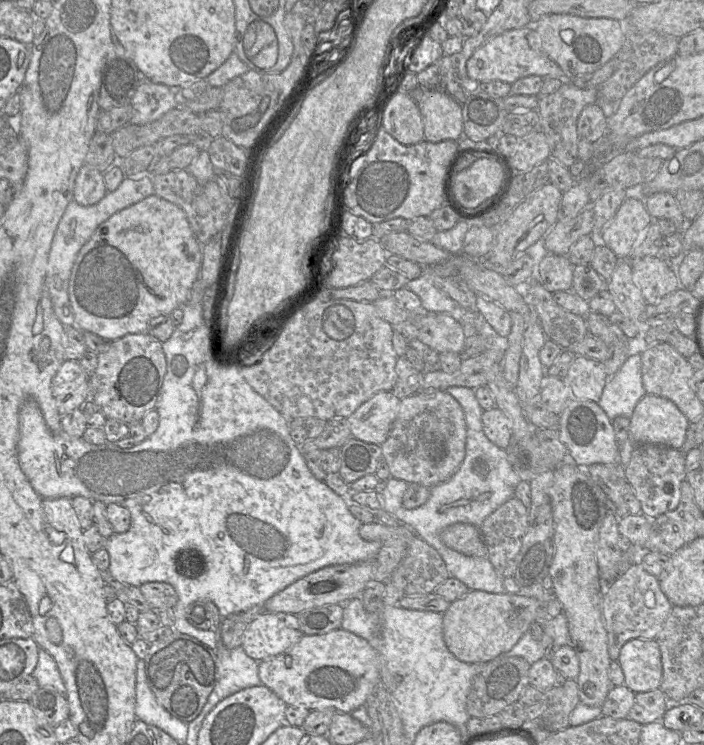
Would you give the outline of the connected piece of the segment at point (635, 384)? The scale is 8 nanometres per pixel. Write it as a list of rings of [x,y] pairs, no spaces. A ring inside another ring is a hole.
[[[641,354],[628,356],[618,372],[609,377],[603,389],[601,398],[598,401],[598,405],[611,421],[619,416],[630,419],[636,405],[646,395],[642,383],[641,366]]]

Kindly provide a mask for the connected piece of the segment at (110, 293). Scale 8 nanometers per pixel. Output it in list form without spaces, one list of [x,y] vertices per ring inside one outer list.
[[[153,194],[124,208],[100,224],[77,255],[68,287],[69,299],[75,315],[74,325],[82,332],[92,332],[107,341],[118,340],[127,334],[147,333],[151,319],[161,315],[170,315],[172,310],[182,307],[188,301],[192,286],[198,278],[201,262],[202,245],[196,239],[185,212],[179,206]]]

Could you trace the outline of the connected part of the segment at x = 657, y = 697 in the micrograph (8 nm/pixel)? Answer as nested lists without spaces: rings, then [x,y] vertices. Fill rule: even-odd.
[[[660,689],[636,693],[634,705],[627,718],[641,725],[661,721],[670,703],[666,694]]]

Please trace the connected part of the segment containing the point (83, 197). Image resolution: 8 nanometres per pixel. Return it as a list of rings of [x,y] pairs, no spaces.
[[[84,164],[75,180],[73,199],[81,206],[98,203],[107,193],[103,173]]]

